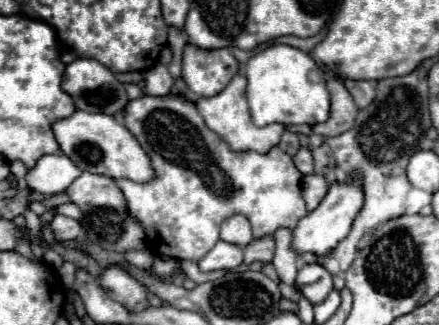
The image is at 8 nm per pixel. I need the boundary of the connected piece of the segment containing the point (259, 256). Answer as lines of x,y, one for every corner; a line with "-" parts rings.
262,238
262,240
252,240
246,248
244,248
244,264
252,264
252,262
262,262
268,264
274,258
274,240
272,238

